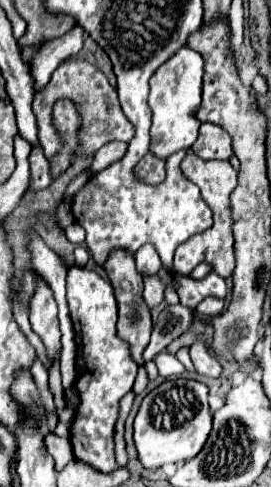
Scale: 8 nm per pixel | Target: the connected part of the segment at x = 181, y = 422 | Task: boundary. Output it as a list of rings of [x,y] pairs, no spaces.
[[[169,379],[145,395],[133,423],[137,457],[145,469],[159,469],[167,463],[189,461],[203,449],[211,433],[207,391],[209,389],[199,381]]]

